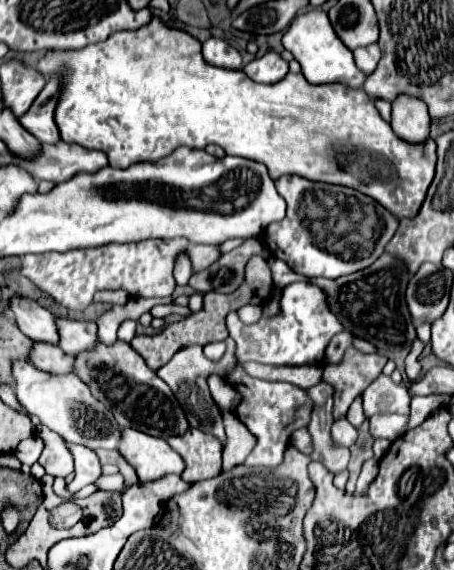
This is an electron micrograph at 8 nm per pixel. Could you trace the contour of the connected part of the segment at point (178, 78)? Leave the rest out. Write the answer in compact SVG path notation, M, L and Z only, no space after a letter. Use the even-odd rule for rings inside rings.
M154 18L144 28L116 32L108 40L82 50L56 50L46 54L38 70L42 74L62 72L64 82L62 98L56 108L56 124L62 140L104 152L112 168L160 160L178 146L204 148L218 144L228 156L252 158L266 164L274 180L284 174L300 174L314 182L354 188L374 198L398 220L418 214L436 168L436 142L432 138L424 144L410 144L398 138L362 88L350 88L338 82L314 86L306 82L302 74L292 72L276 84L258 84L244 76L242 70L206 64L200 48L200 42L190 34L168 28L160 18Z

